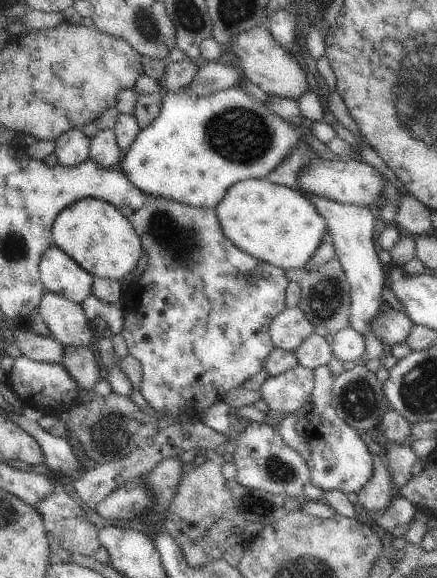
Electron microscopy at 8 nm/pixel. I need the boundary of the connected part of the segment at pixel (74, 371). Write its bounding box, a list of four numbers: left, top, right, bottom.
[61,346,100,390]

